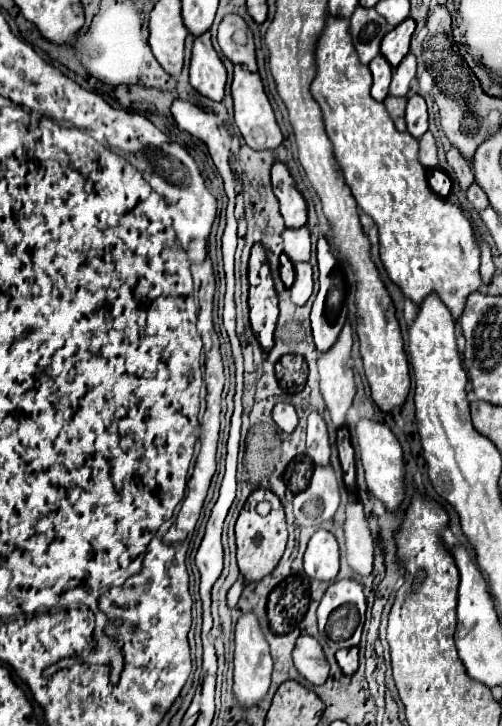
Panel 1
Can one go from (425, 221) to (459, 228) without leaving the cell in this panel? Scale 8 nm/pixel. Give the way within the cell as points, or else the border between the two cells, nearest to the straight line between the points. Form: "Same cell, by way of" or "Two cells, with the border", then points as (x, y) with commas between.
Same cell, by way of (442, 223)

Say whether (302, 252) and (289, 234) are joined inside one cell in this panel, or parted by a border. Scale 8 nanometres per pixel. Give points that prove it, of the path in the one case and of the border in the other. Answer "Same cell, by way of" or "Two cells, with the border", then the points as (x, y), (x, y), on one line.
Same cell, by way of (295, 243)

